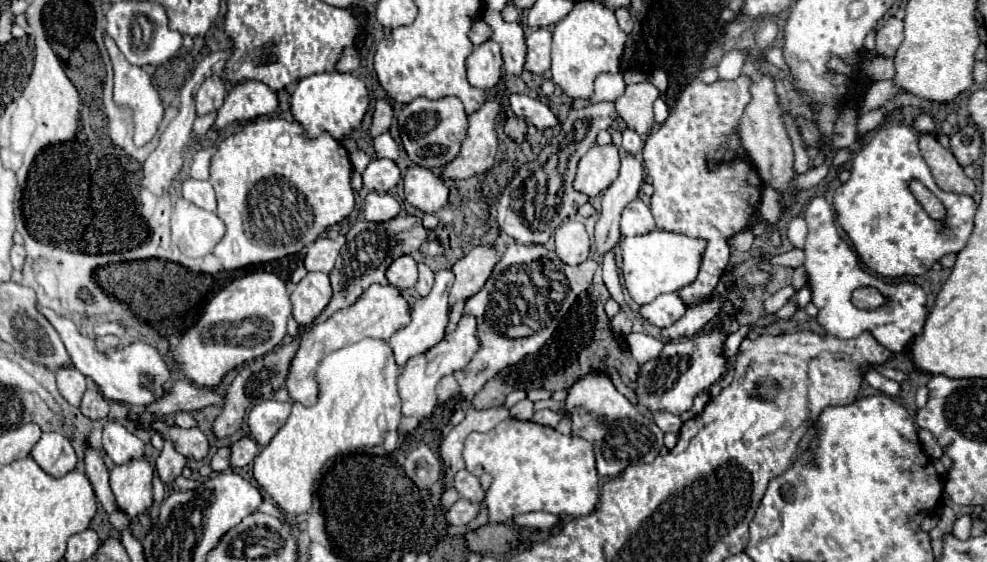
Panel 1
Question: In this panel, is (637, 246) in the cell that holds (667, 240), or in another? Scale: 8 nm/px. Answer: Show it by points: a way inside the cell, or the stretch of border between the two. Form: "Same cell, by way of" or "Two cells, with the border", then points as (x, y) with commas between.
Same cell, by way of (652, 246)

